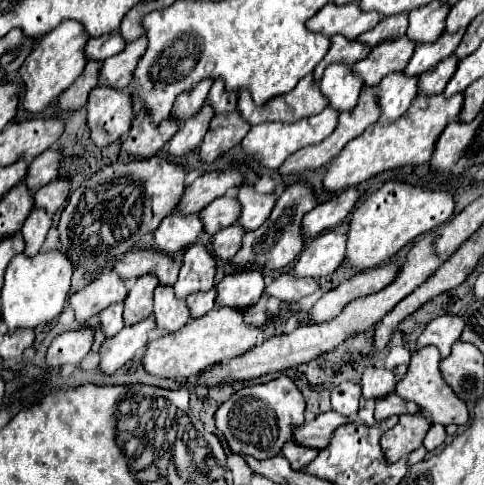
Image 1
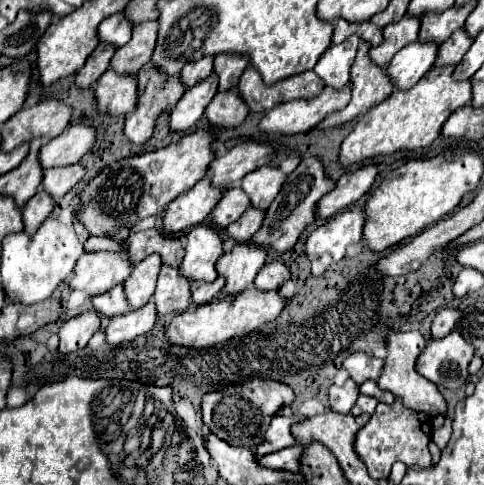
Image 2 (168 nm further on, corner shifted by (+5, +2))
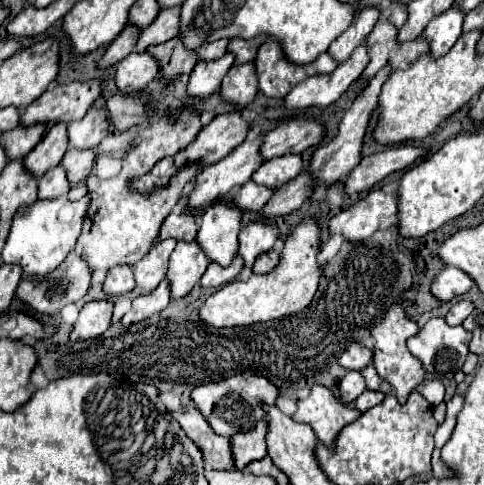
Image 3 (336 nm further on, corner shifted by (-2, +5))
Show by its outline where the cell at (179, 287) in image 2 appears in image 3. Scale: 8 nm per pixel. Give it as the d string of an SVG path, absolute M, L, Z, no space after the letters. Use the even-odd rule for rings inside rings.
M179 241L175 251L169 257L167 281L171 287L171 299L181 299L191 293L191 289L199 283L201 275L207 271L207 257L203 257L199 245Z

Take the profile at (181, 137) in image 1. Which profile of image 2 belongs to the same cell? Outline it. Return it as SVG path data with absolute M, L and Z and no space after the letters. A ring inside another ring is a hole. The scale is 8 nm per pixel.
M212 72L208 78L200 80L192 88L186 88L184 96L178 100L176 108L170 114L170 130L184 132L192 130L196 122L202 118L208 102L218 92L218 76Z

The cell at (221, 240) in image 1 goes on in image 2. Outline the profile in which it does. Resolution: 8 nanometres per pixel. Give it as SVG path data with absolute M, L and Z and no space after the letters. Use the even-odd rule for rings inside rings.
M248 208L234 224L230 224L228 228L226 228L226 232L228 232L228 236L232 236L236 242L248 242L258 230L260 230L260 226L262 226L262 222L264 222L264 216L266 216L266 212L264 210L258 210L258 208Z

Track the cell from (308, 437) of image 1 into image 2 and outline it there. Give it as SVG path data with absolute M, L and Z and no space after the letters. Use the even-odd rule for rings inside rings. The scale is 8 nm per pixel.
M276 414L264 434L264 440L254 448L254 454L258 458L262 458L264 454L270 454L270 452L276 452L276 450L282 450L286 446L294 446L296 440L290 432L290 426L294 422L302 420L302 416L292 416L292 418L286 418L286 416L280 416Z

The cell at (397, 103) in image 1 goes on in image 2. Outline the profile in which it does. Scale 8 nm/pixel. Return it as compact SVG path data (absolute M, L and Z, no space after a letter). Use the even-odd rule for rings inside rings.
M406 44L404 50L400 50L392 62L386 66L390 78L396 82L396 90L412 88L432 66L436 60L438 44Z

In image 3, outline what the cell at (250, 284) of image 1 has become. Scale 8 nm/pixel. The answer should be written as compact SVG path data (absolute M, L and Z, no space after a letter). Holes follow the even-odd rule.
M253 221L239 233L239 251L237 255L245 261L247 269L253 269L259 255L273 249L277 241L277 227L267 221Z

